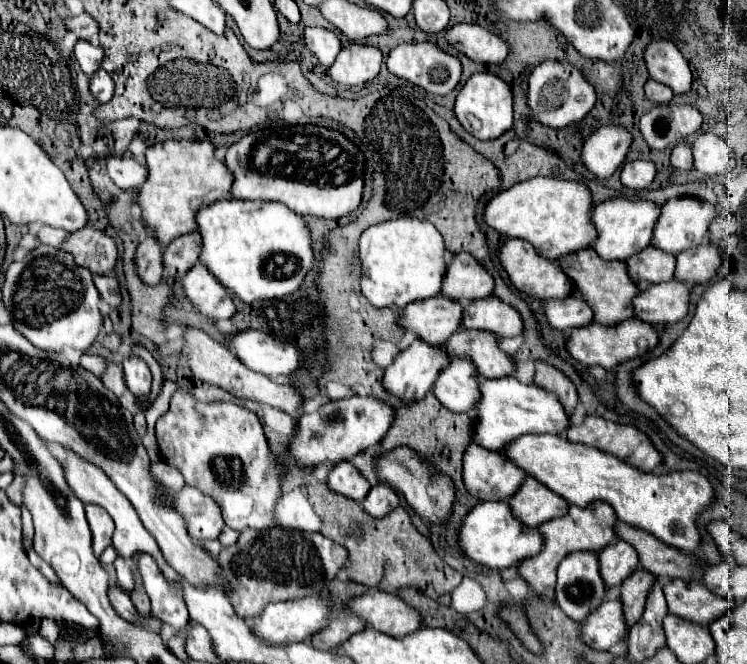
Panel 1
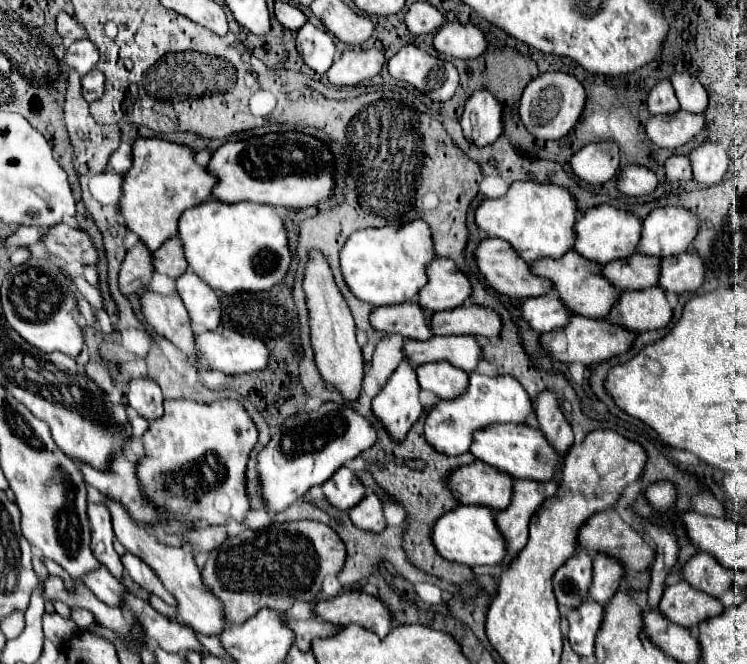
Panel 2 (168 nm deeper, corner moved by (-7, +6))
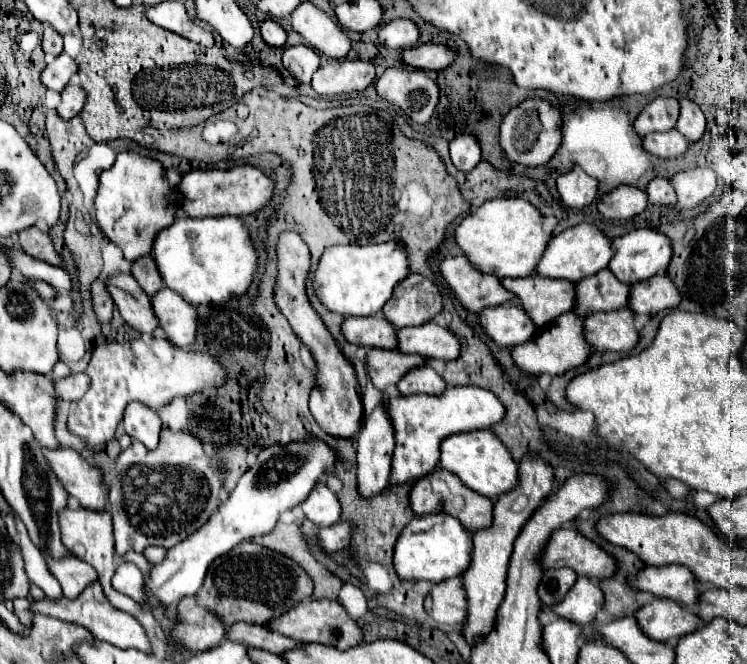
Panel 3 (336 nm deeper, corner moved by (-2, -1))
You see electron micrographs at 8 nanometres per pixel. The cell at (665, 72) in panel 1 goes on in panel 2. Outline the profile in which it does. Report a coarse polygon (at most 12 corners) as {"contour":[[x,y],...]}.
{"contour":[[689,71],[673,73],[681,109],[705,111],[707,91]]}

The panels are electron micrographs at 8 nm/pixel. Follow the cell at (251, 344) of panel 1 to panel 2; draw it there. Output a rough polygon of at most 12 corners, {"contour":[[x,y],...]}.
{"contour":[[235,329],[199,331],[201,365],[263,371],[269,347]]}

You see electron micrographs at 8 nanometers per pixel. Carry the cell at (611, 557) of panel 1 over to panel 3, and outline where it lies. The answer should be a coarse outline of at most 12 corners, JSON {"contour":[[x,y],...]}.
{"contour":[[578,578],[562,602],[542,610],[588,628],[602,604],[598,584]]}

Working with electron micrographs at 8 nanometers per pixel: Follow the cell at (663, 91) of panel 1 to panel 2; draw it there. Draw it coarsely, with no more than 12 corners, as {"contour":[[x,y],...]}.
{"contour":[[669,79],[659,81],[647,99],[651,115],[679,109]]}

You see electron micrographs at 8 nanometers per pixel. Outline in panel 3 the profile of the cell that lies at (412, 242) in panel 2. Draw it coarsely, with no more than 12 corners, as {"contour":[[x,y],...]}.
{"contour":[[394,242],[332,246],[314,294],[342,316],[372,316],[408,276]]}

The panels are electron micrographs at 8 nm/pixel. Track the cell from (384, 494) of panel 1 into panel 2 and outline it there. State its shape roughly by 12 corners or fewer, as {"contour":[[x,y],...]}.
{"contour":[[365,495],[349,511],[351,521],[365,531],[387,527],[383,501]]}

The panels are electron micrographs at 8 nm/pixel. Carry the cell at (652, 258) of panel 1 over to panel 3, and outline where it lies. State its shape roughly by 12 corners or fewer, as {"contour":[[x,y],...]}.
{"contour":[[608,270],[574,286],[580,318],[624,308],[628,288]]}

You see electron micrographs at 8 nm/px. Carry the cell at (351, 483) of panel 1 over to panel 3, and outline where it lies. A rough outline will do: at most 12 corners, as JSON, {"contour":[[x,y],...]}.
{"contour":[[318,482],[300,504],[304,516],[316,526],[340,520],[336,494]]}

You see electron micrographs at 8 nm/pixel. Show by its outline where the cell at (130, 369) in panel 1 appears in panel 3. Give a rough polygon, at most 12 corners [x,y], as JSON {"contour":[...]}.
{"contour":[[128,404],[124,432],[156,448],[160,418],[150,408]]}

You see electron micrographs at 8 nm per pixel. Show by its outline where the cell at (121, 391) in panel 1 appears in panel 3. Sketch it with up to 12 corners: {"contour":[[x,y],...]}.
{"contour":[[70,374],[56,386],[56,398],[80,400],[88,390],[88,376]]}

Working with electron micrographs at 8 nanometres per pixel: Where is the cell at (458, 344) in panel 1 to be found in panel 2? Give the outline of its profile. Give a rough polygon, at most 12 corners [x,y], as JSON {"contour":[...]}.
{"contour":[[475,337],[405,341],[413,365],[449,361],[475,371],[483,349]]}

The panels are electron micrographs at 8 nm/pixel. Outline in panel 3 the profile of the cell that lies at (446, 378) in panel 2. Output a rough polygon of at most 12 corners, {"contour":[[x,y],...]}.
{"contour":[[430,364],[408,370],[398,390],[442,394],[442,376]]}

